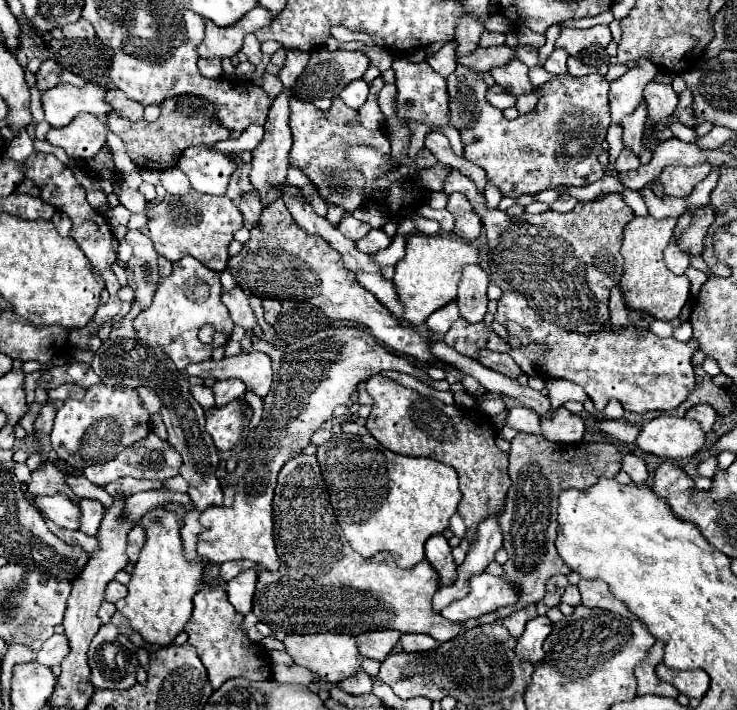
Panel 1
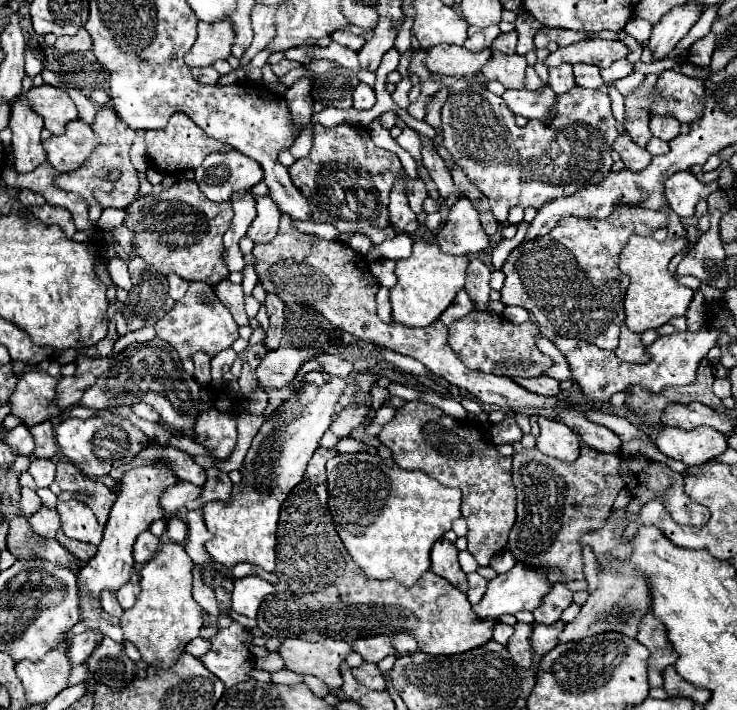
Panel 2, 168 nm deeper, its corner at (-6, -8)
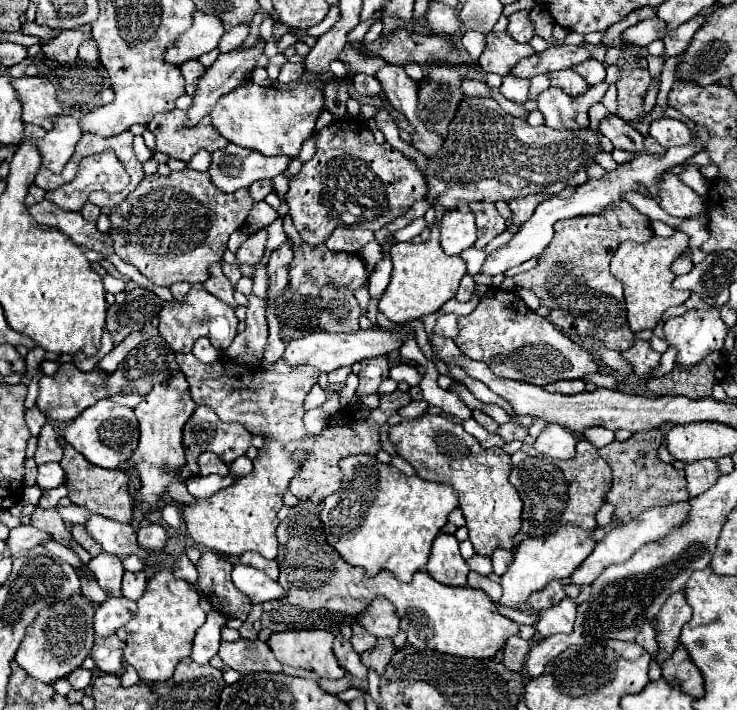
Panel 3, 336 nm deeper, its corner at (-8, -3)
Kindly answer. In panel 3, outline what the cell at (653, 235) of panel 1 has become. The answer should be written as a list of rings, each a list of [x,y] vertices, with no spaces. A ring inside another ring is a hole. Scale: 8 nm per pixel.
[[[676,230],[670,238],[658,238],[652,236],[644,244],[636,244],[632,240],[626,240],[618,246],[612,258],[612,274],[622,280],[624,284],[624,298],[626,298],[626,310],[628,310],[628,324],[632,332],[654,328],[662,314],[670,306],[680,306],[690,296],[688,290],[674,290],[672,280],[676,274],[670,270],[672,262],[688,248],[688,236],[680,230]]]

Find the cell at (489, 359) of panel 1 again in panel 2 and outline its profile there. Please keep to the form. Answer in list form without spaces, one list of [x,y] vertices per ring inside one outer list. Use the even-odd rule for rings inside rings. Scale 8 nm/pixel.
[[[538,377],[538,379],[514,379],[518,385],[526,387],[528,391],[532,393],[538,393],[538,395],[548,395],[548,397],[554,397],[554,395],[560,395],[562,393],[562,387],[560,387],[560,381],[552,379],[552,377]]]

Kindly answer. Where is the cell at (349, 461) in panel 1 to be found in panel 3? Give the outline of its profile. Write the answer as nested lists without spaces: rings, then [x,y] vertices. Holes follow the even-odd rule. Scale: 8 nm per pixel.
[[[348,456],[340,460],[342,484],[332,496],[324,498],[322,526],[328,534],[328,542],[344,556],[352,566],[360,566],[368,576],[376,576],[380,570],[390,570],[402,582],[412,582],[412,576],[422,570],[430,556],[432,540],[440,528],[448,522],[448,514],[458,508],[458,496],[452,486],[428,482],[420,476],[406,476],[392,464],[382,464],[374,456]]]

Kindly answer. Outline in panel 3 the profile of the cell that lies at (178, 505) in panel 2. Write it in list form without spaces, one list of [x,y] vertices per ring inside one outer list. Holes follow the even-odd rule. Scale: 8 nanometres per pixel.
[[[194,476],[186,480],[186,488],[194,498],[210,498],[218,490],[234,484],[236,480],[232,476]]]

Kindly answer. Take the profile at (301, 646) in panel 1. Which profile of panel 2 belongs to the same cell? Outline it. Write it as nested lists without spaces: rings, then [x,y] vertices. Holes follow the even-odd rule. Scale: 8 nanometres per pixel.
[[[284,639],[278,647],[286,669],[300,675],[314,675],[322,679],[330,689],[342,685],[340,663],[346,659],[350,645],[346,641],[322,639],[316,643],[302,639]]]

